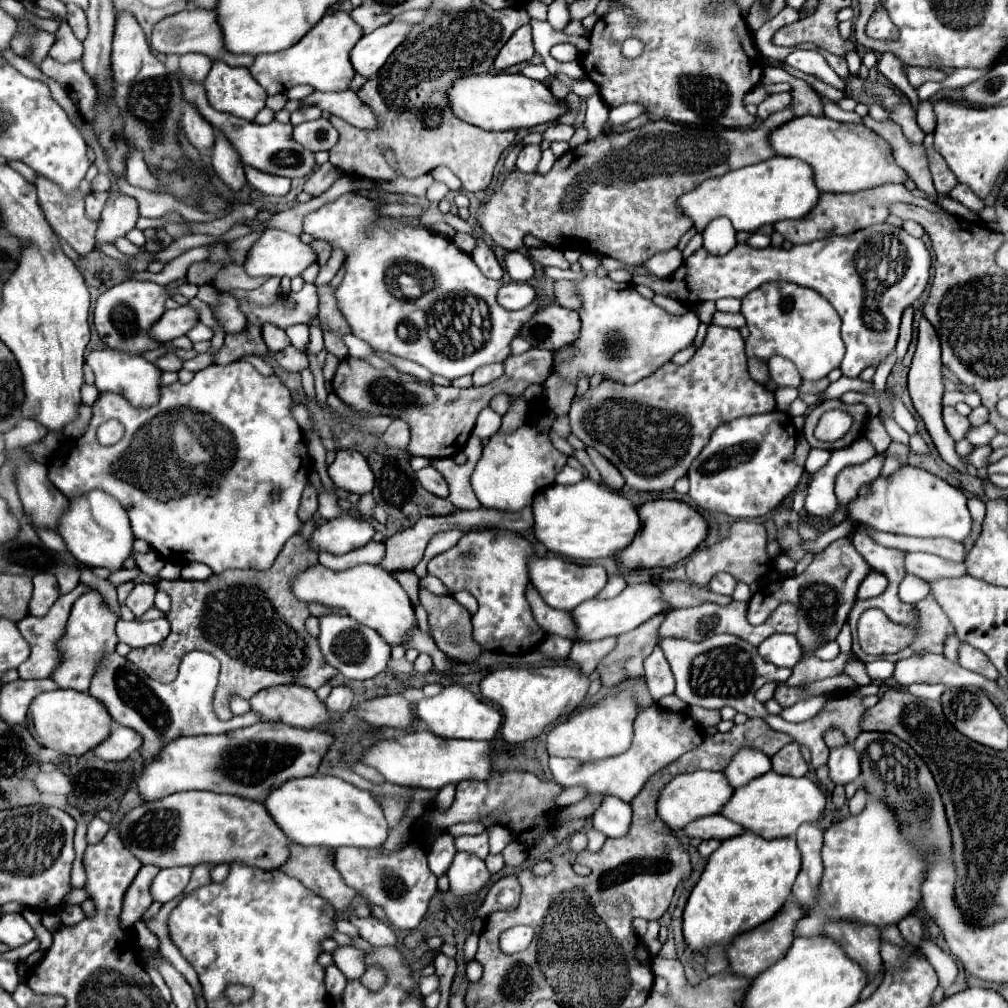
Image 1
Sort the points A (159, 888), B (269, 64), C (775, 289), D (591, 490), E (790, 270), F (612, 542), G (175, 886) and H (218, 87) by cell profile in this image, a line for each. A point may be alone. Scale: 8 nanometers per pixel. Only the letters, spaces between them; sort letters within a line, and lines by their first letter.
A G
B
C
D F
E
H

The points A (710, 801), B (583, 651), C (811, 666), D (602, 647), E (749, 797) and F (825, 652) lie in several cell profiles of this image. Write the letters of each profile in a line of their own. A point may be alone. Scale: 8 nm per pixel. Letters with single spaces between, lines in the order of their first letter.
A
B D
C
E
F

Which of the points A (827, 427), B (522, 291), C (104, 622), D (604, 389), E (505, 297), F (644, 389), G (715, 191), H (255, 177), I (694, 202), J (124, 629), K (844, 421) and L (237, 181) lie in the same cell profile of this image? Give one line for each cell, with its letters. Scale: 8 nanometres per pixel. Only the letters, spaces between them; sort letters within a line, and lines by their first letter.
A K
B E
C
D F
G I
H
J
L

